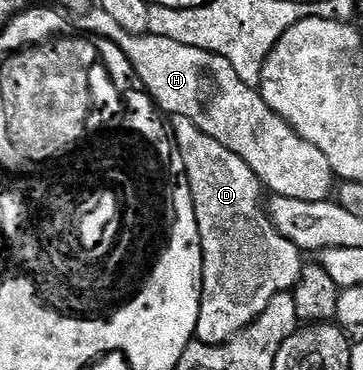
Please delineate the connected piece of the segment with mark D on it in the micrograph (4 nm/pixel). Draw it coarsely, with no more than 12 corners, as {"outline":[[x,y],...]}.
{"outline":[[171,117],[201,231],[195,340],[294,290],[305,257],[245,159]]}

